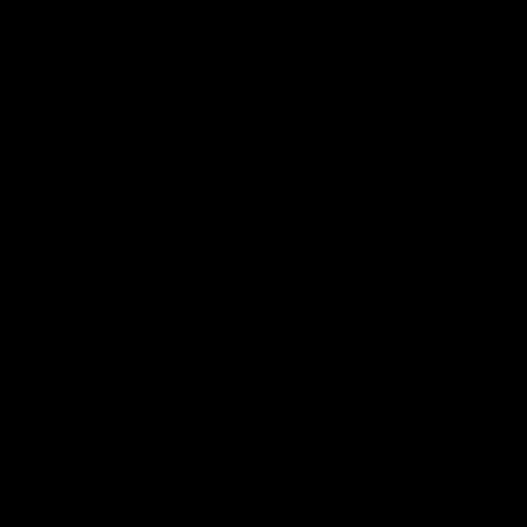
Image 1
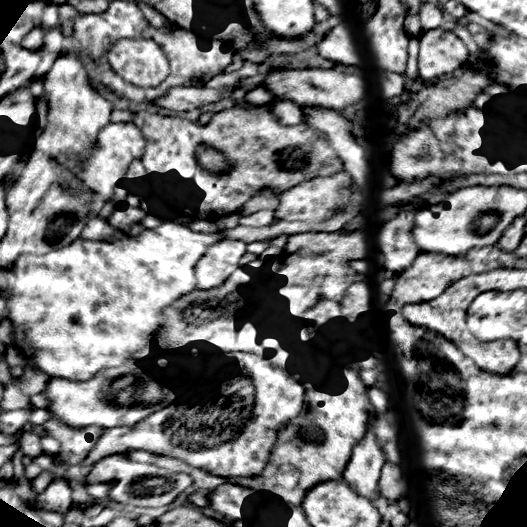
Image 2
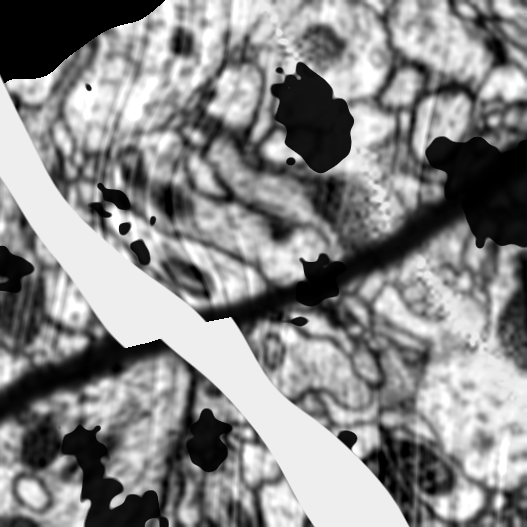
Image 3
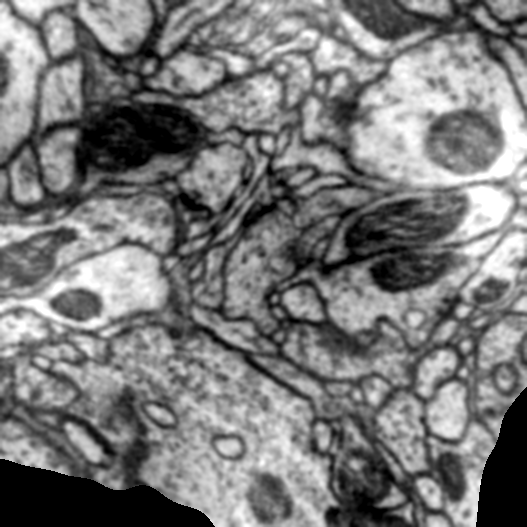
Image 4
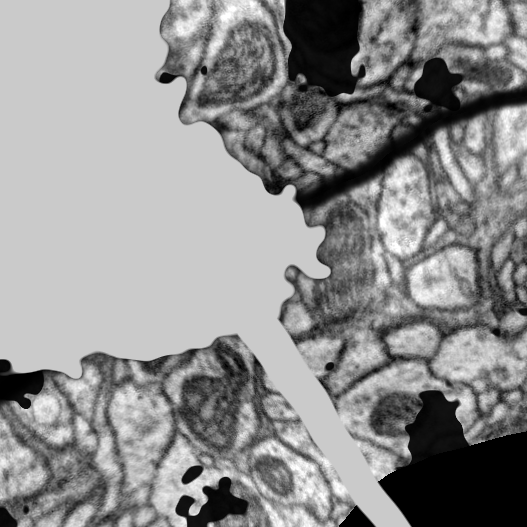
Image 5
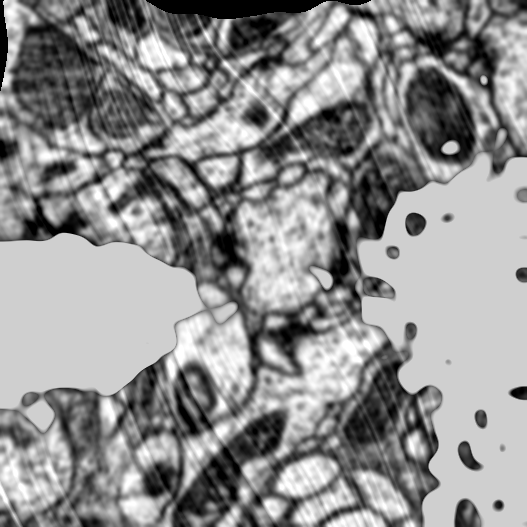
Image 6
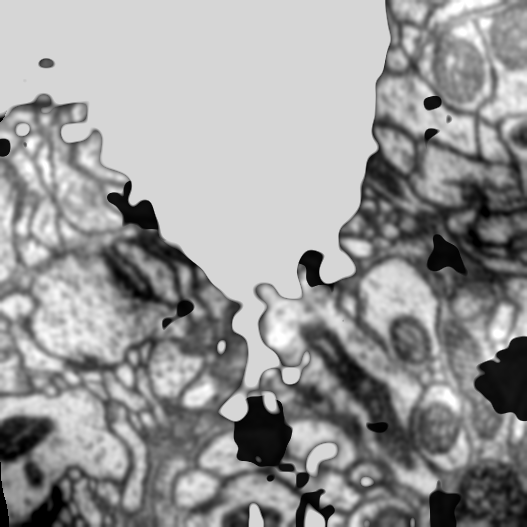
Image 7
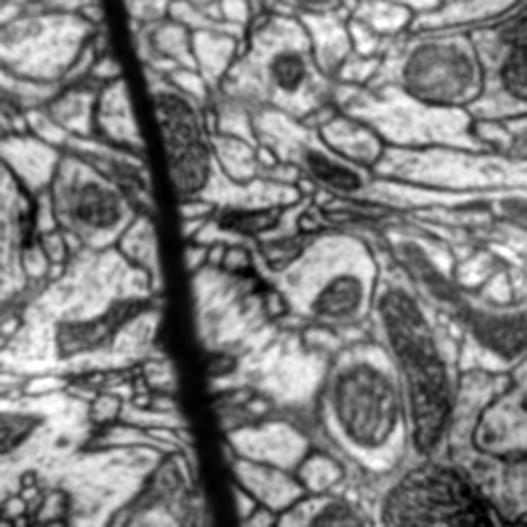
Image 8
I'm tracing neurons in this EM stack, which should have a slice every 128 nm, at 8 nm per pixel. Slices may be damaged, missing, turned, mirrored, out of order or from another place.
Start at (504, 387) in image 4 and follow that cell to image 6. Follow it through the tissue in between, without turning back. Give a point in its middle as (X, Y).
(237, 36)

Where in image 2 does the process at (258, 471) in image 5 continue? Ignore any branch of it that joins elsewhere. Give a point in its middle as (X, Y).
(441, 50)

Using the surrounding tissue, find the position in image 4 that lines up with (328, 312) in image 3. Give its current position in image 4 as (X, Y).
(249, 204)

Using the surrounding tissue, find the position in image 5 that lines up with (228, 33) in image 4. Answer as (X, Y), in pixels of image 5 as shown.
(449, 163)

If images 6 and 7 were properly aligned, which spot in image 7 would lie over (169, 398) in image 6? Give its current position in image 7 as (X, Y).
(439, 364)

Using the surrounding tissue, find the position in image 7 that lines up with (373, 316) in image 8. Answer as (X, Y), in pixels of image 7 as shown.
(436, 352)

